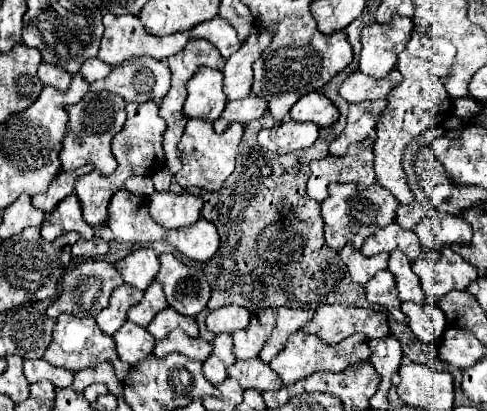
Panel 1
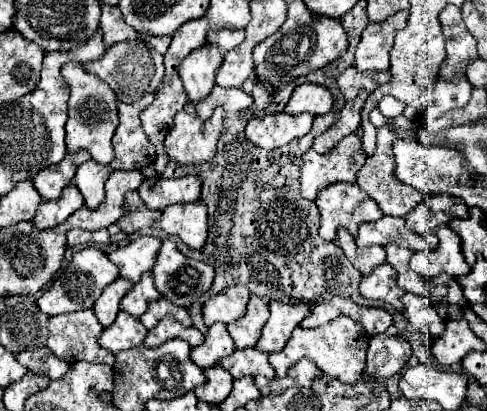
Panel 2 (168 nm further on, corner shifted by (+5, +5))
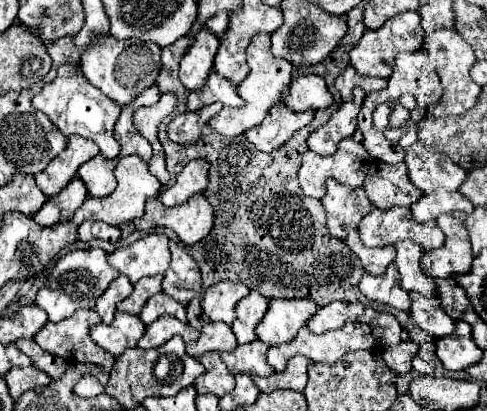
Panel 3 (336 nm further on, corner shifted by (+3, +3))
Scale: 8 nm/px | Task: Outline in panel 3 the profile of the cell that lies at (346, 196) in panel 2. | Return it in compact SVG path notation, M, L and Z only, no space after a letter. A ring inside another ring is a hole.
M334 179L326 181L326 195L322 197L322 205L328 215L326 227L332 237L336 237L336 223L358 227L360 219L374 209L374 205L364 193L364 187L350 189L336 183Z

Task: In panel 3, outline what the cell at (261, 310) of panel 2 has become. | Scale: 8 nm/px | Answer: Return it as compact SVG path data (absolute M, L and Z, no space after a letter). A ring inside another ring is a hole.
M250 291L244 299L238 301L236 307L236 321L232 323L232 331L238 343L252 343L256 339L256 325L264 319L268 309L268 299L262 297L258 291Z

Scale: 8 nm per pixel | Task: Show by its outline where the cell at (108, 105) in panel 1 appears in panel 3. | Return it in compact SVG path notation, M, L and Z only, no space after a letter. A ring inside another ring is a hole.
M62 65L58 69L58 77L52 83L44 85L44 89L32 99L32 103L36 109L44 111L50 117L50 121L60 129L62 135L80 135L92 139L100 147L100 155L104 159L114 159L120 153L120 143L112 135L114 123L120 115L120 105L106 97L98 87L90 85L78 65Z

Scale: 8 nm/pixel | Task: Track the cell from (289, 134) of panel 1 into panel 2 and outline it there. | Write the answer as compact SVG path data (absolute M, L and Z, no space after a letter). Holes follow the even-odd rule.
M272 113L250 119L246 125L246 137L262 147L262 149L278 149L290 143L292 139L304 137L312 129L314 117L310 113L288 115L288 113Z

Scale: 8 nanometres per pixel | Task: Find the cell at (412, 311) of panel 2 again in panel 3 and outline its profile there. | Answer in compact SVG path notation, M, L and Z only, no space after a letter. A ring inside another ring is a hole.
M410 293L410 299L412 299L412 309L410 309L412 319L432 337L442 339L454 331L454 321L446 315L446 311L442 311L442 305L438 303L436 297Z

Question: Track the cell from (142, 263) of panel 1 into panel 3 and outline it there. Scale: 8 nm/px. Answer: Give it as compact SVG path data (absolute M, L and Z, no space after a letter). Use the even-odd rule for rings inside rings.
M160 233L146 235L144 239L110 253L108 263L132 283L138 283L146 275L164 273L170 265L168 237Z

